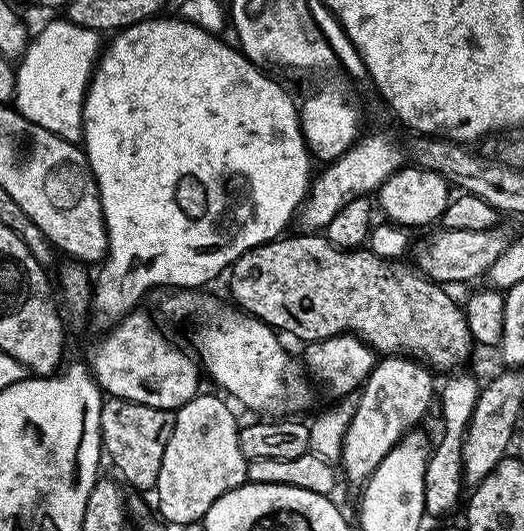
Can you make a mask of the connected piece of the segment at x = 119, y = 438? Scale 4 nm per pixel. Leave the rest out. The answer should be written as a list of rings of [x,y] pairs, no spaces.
[[[109,397],[101,403],[101,444],[104,452],[113,460],[115,468],[121,472],[120,480],[133,488],[133,491],[145,491],[141,489],[156,490],[159,479],[159,467],[163,467],[163,451],[167,451],[167,439],[171,439],[173,430],[173,413],[167,409],[147,407],[143,403],[131,403],[118,397]]]

